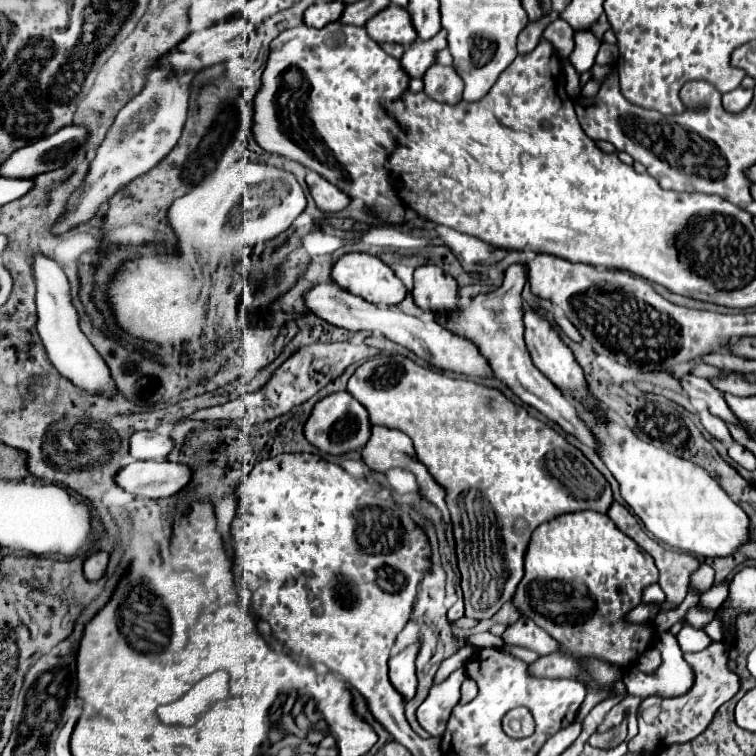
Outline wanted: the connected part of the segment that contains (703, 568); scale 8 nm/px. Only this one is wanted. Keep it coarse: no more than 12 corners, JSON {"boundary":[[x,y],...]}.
{"boundary":[[706,563],[690,575],[690,589],[700,595],[714,583],[714,569]]}

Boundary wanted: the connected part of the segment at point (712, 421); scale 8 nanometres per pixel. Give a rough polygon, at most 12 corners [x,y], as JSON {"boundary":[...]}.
{"boundary":[[708,409],[700,411],[700,421],[714,439],[734,443],[726,423]]}

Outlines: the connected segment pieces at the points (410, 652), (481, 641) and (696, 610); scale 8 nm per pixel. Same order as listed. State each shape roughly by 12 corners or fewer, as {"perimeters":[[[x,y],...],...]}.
{"perimeters":[[[412,643],[388,661],[390,683],[410,701],[417,691]],[[490,632],[479,633],[458,640],[477,646],[502,648],[502,638]],[[698,605],[686,615],[686,623],[704,629],[712,619],[712,611],[704,611]]]}

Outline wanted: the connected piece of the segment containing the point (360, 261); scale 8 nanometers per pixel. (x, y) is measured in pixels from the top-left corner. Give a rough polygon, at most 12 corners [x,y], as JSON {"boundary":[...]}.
{"boundary":[[342,255],[340,287],[378,305],[398,305],[406,285],[378,257]]}

